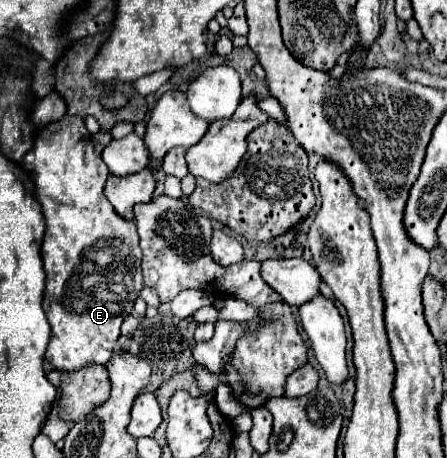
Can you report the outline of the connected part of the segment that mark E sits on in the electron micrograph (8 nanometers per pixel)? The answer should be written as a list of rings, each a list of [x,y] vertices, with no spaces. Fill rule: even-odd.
[[[63,117],[61,123],[51,123],[43,127],[47,133],[39,133],[35,139],[35,147],[25,155],[23,169],[33,175],[37,201],[43,205],[47,229],[41,247],[43,263],[45,263],[45,297],[43,311],[51,325],[51,343],[47,347],[45,359],[55,371],[75,371],[83,369],[83,365],[105,365],[111,359],[115,343],[119,339],[119,327],[123,319],[133,311],[133,303],[139,297],[143,287],[141,281],[141,249],[139,235],[133,221],[125,221],[117,217],[111,209],[107,197],[103,195],[103,185],[109,175],[101,157],[93,151],[93,143],[87,141],[89,133],[85,129],[83,119],[79,117]],[[97,255],[117,255],[117,283],[113,281],[113,273],[109,273],[109,265],[97,265],[93,257]]]

